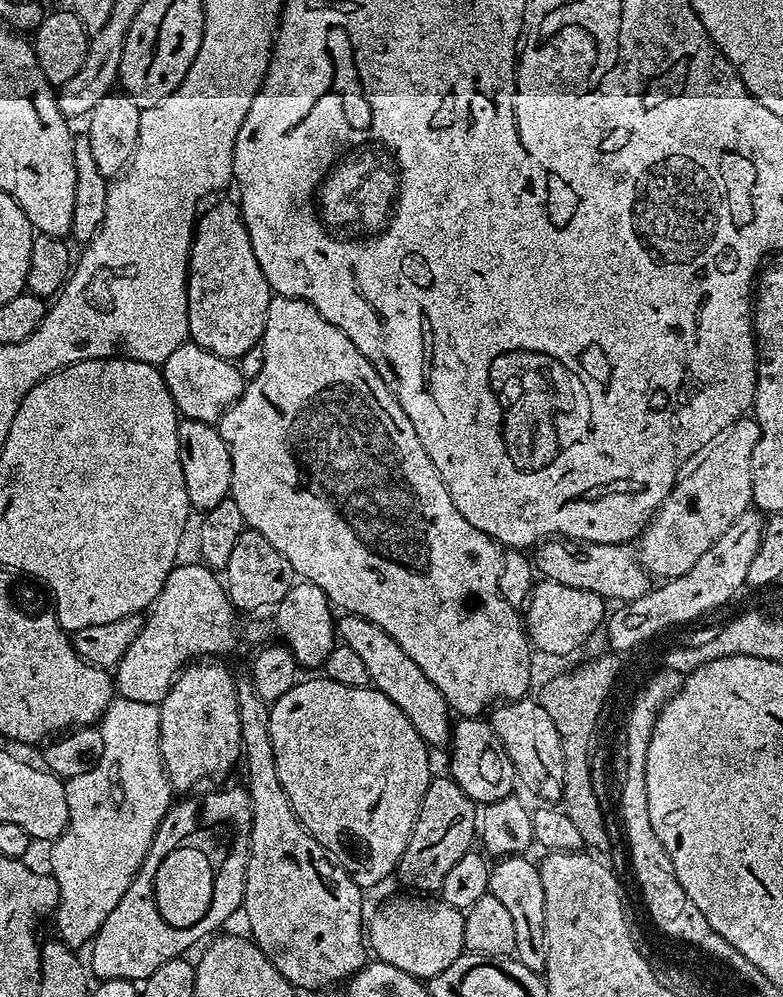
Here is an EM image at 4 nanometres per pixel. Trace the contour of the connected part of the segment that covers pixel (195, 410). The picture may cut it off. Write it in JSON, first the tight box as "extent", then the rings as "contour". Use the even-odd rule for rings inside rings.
{"extent":[161,340,246,424],"contour":[[[191,340],[185,341],[170,354],[161,372],[177,411],[187,420],[207,424],[217,423],[221,419],[225,410],[244,392],[246,383],[235,363],[210,354]]]}

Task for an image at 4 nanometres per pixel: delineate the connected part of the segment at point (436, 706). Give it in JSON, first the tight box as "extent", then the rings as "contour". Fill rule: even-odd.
{"extent":[338,614,454,749],"contour":[[[344,614],[341,617],[338,620],[339,639],[362,657],[372,679],[371,687],[386,694],[386,698],[390,698],[390,702],[394,702],[394,706],[398,706],[398,710],[410,718],[410,726],[418,730],[425,744],[433,749],[440,748],[443,744],[445,747],[452,739],[454,720],[438,686],[434,686],[434,682],[430,682],[430,678],[418,670],[418,665],[410,658],[410,654],[406,654],[406,650],[402,650],[402,646],[398,646],[398,642],[394,642],[386,630],[382,630],[382,626],[361,616]]]}

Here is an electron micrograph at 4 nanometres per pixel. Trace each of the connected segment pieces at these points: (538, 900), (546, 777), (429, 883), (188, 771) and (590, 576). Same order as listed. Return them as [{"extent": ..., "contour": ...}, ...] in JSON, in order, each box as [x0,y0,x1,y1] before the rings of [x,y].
[{"extent":[488,855,546,973],"contour":[[[527,855],[506,856],[497,859],[491,865],[488,874],[488,891],[506,910],[510,910],[510,918],[514,921],[514,942],[516,943],[515,959],[522,962],[530,970],[543,973],[546,966],[546,894],[542,894],[542,878],[540,869],[535,863],[528,861]]]},{"extent":[490,698,566,802],"contour":[[[521,698],[501,703],[493,707],[490,712],[492,730],[498,734],[502,746],[506,746],[506,754],[510,754],[510,762],[514,762],[517,781],[525,784],[536,796],[541,796],[541,801],[556,802],[564,795],[564,779],[566,778],[566,762],[562,754],[562,738],[558,738],[558,730],[554,722],[550,722],[550,714],[542,710],[539,699]]]},{"extent":[394,775,478,893],"contour":[[[437,775],[428,784],[426,794],[422,798],[422,806],[418,810],[418,818],[408,836],[408,845],[402,858],[396,863],[394,875],[405,889],[413,893],[439,893],[444,885],[446,874],[450,874],[450,866],[454,866],[458,858],[467,854],[477,836],[478,805],[476,801],[470,799],[457,786],[451,775]]]},{"extent":[159,662,242,794],"contour":[[[193,662],[177,675],[176,681],[172,684],[172,689],[166,694],[164,701],[159,704],[160,709],[160,753],[164,756],[164,772],[168,776],[168,782],[172,786],[173,793],[188,794],[199,780],[216,780],[219,776],[224,776],[232,767],[239,765],[242,760],[242,730],[238,722],[238,698],[236,697],[236,680],[220,662]]]},{"extent":[534,538,650,602],"contour":[[[567,538],[541,540],[534,548],[534,568],[543,579],[574,586],[574,590],[590,590],[590,594],[598,594],[605,602],[637,600],[650,590],[648,572],[631,543],[585,544]]]}]

